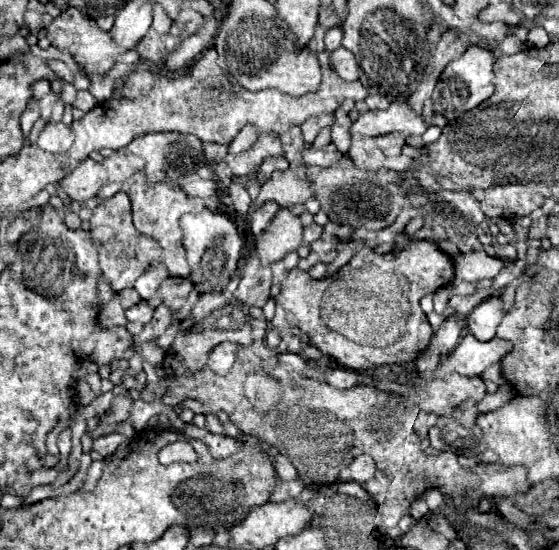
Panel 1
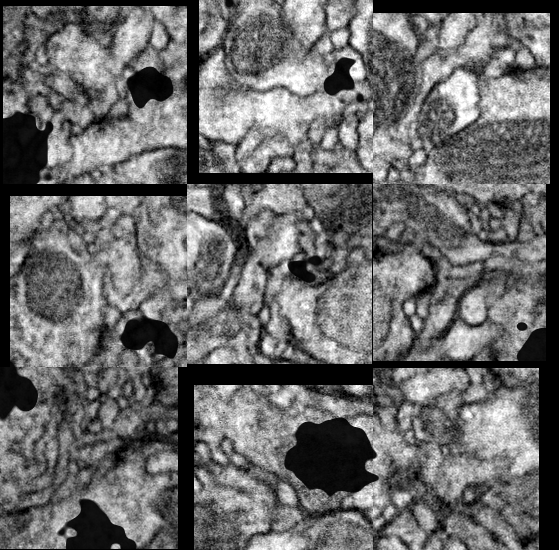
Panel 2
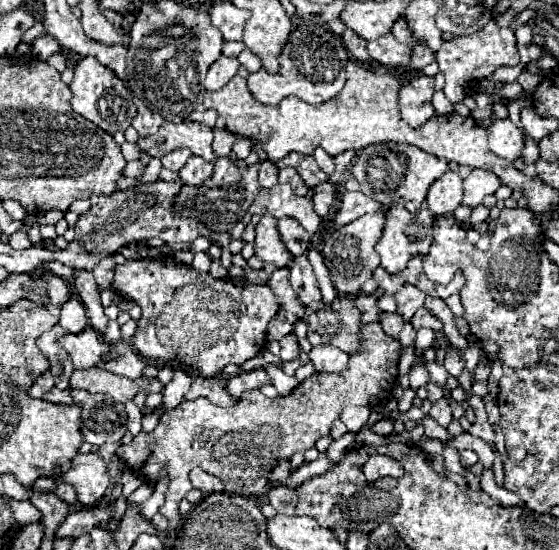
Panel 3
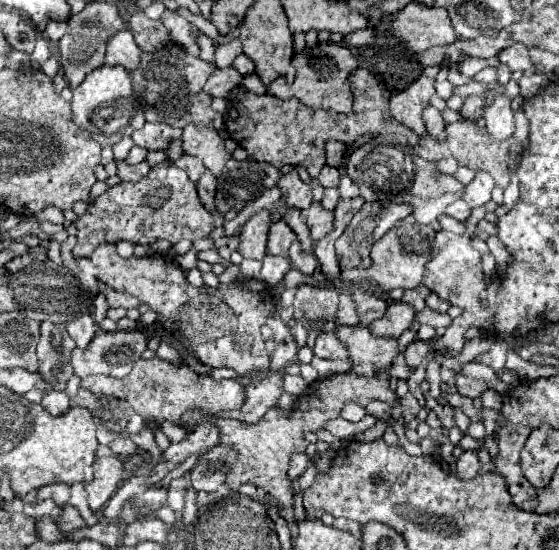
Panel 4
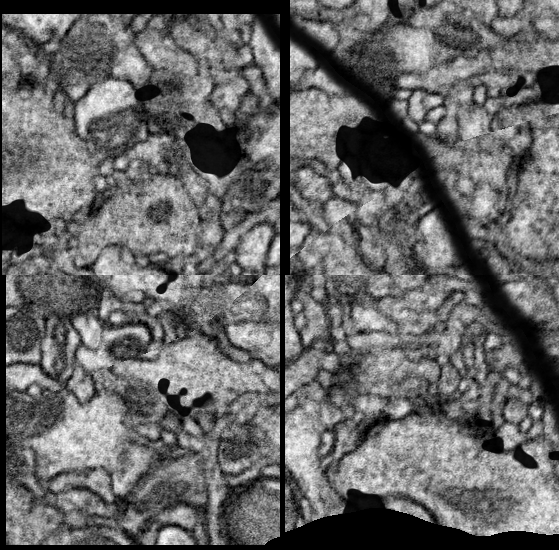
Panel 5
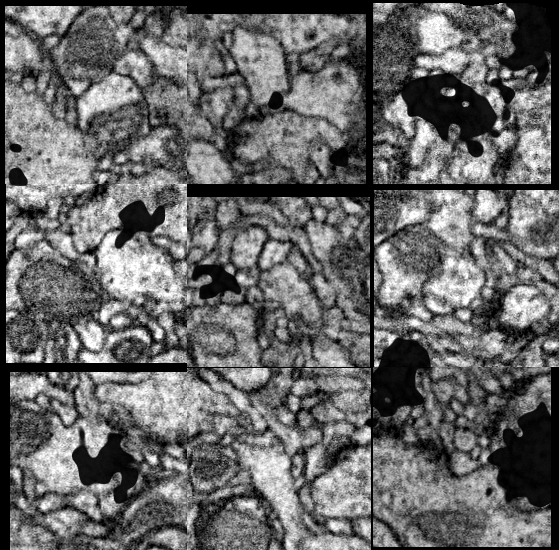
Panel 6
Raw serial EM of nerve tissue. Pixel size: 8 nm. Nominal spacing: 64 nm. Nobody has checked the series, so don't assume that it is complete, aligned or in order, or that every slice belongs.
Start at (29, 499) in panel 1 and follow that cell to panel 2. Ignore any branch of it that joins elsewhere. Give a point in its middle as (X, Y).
(34, 500)

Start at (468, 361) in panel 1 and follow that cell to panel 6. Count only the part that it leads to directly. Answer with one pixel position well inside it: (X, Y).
(127, 351)

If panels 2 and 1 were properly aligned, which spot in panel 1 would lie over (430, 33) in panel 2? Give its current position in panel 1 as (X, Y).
(443, 11)

